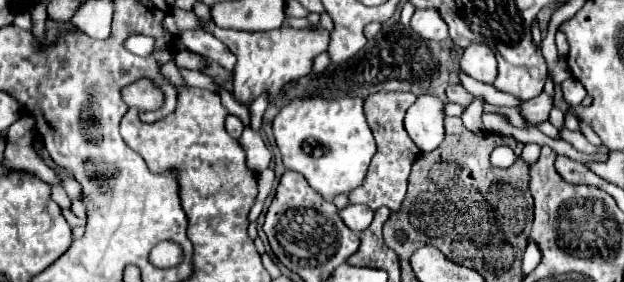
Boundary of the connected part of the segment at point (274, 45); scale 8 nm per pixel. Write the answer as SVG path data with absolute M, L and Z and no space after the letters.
M200 18L200 22L202 30L212 32L236 54L238 64L234 68L234 100L244 106L252 104L262 92L266 92L268 100L272 102L284 84L310 74L314 58L324 52L330 42L330 32L326 32L324 28L294 30L284 26L268 32L238 32L218 28L210 18Z

